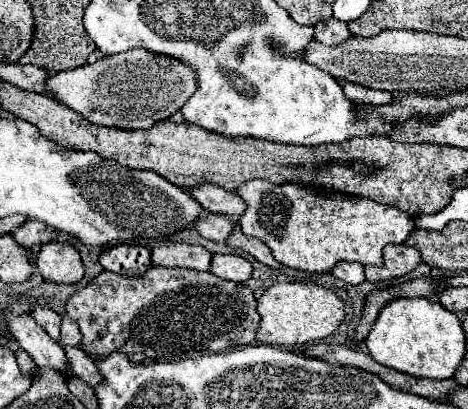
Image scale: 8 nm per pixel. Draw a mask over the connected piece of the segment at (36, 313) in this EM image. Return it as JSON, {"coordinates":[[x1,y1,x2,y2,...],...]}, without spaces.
{"coordinates":[[35,306,31,310,31,316,33,316,35,322,39,322,43,328,47,328,47,332,57,332,57,340,59,340,59,328,61,328,59,314,55,314,47,306]]}

